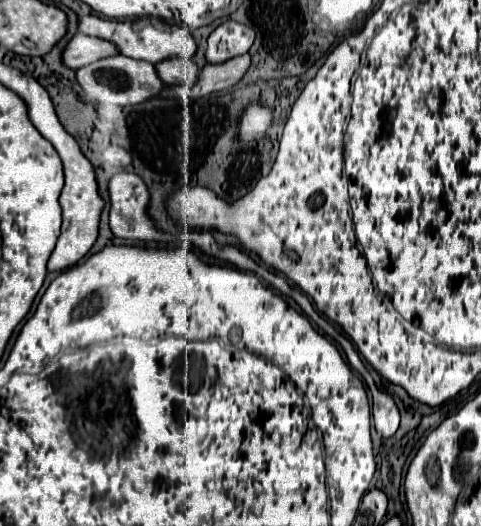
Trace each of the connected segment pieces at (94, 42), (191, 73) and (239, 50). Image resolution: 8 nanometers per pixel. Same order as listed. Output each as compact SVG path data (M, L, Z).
M80 32L66 46L64 60L70 68L78 70L86 64L92 64L92 62L108 58L108 56L116 56L116 54L118 54L118 48L116 48L114 42L92 38L92 36L86 36L86 34Z
M182 58L164 60L162 64L156 64L156 68L162 80L166 80L166 84L170 86L178 84L178 86L192 88L198 82L198 74L200 74L200 68L194 62L182 60Z
M228 20L210 34L206 58L208 62L220 64L234 56L246 54L254 44L254 38L256 38L256 32L252 28L238 24L234 20Z

